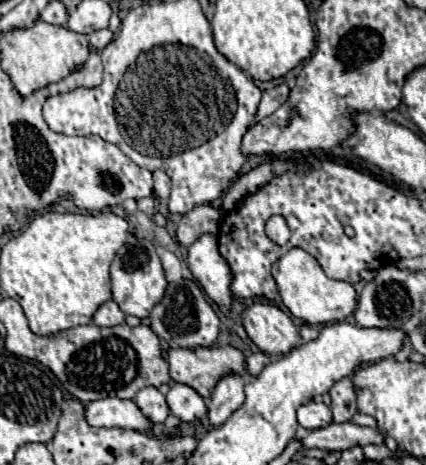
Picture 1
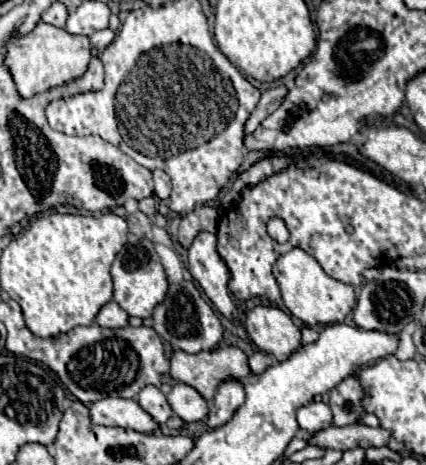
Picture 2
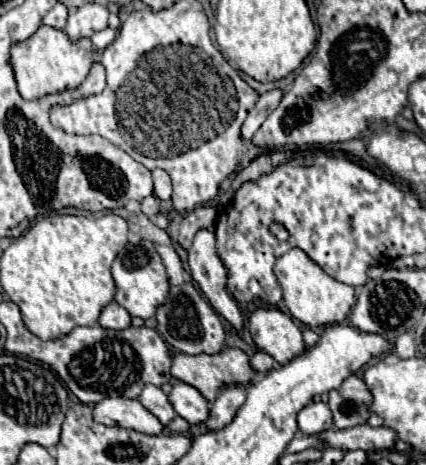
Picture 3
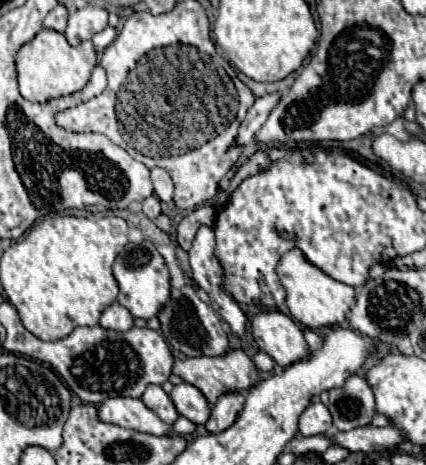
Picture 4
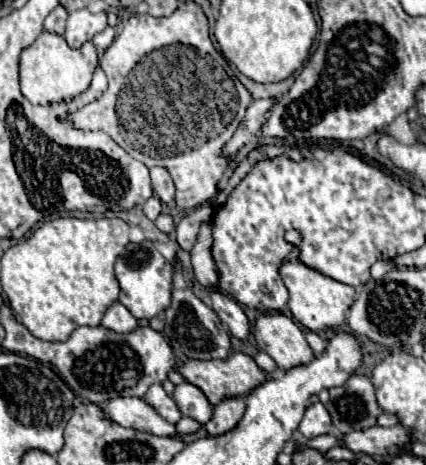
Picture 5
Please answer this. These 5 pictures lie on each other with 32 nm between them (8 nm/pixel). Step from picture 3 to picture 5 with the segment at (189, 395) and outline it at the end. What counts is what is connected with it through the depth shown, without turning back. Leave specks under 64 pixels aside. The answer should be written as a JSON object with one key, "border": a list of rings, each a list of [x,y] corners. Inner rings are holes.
{"border":[[[182,382],[180,386],[176,386],[174,400],[184,416],[190,416],[200,424],[206,424],[212,418],[212,404],[204,396],[204,392],[200,392],[200,388],[196,388],[194,384]]]}

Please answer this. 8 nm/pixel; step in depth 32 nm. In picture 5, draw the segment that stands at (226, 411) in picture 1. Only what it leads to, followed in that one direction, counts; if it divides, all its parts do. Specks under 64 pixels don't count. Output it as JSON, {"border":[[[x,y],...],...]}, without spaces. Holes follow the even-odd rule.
{"border":[[[226,398],[218,406],[214,406],[214,414],[210,422],[204,426],[208,436],[222,436],[224,432],[230,432],[240,422],[240,416],[244,416],[244,398]]]}

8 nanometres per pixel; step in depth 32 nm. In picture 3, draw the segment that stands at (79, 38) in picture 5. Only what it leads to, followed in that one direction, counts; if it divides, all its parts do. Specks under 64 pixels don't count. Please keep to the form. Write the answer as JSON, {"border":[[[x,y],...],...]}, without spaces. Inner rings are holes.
{"border":[[[84,4],[76,12],[68,16],[66,34],[70,40],[90,38],[92,34],[104,30],[108,26],[108,8],[100,4]]]}

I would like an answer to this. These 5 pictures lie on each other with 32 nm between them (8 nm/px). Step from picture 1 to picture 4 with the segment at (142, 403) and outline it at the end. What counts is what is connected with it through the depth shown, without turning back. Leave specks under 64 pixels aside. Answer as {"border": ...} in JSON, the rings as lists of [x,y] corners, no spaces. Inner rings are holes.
{"border":[[[152,384],[152,386],[148,386],[146,388],[146,392],[142,394],[142,402],[150,408],[150,410],[154,410],[164,422],[168,422],[168,424],[174,424],[176,420],[178,420],[178,412],[176,412],[176,406],[172,404],[172,400],[170,400],[170,396],[162,390],[162,386],[156,386],[156,384]]]}

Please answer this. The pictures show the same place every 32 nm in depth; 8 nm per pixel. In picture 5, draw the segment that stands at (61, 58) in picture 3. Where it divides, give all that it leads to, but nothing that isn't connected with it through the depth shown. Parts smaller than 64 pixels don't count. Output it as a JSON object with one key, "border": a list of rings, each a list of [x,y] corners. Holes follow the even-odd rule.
{"border":[[[42,32],[38,40],[28,46],[20,56],[20,90],[32,104],[54,104],[62,100],[72,100],[82,94],[92,82],[92,74],[98,68],[98,54],[92,42],[74,50],[66,44],[62,36]]]}

